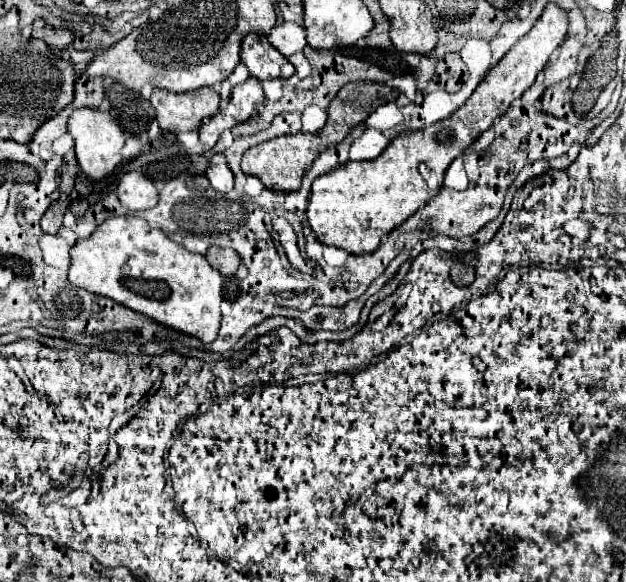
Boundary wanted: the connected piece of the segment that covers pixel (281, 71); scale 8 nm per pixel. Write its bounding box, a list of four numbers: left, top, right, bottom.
[240,34,294,80]

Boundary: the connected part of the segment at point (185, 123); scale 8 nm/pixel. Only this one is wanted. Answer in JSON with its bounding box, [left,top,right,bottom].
[150,88,220,132]

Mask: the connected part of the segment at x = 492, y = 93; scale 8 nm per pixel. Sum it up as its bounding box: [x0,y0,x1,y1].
[306,4,566,254]

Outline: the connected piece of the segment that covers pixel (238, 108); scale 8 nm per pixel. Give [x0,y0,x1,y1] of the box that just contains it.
[216,78,264,130]

